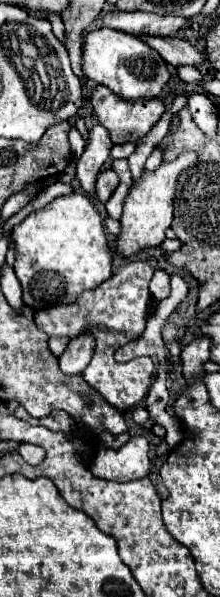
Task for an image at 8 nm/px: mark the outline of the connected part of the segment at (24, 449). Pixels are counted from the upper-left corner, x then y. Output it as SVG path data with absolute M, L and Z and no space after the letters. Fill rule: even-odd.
M21 444L21 446L17 448L17 452L19 452L29 464L39 464L39 462L43 460L43 450L37 448L37 446L33 446L33 444Z

